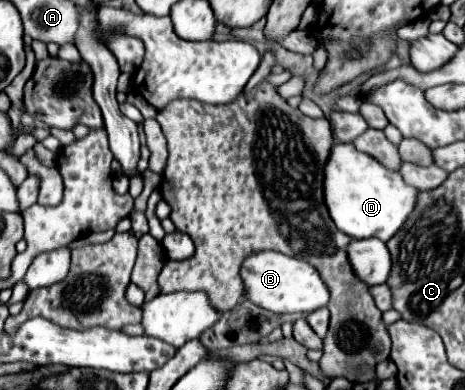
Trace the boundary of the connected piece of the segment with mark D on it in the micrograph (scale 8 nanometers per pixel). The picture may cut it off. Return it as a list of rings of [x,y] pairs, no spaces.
[[[335,144],[331,148],[331,154],[329,154],[329,160],[327,160],[323,174],[325,174],[323,198],[327,202],[327,210],[331,214],[331,220],[335,222],[335,226],[341,232],[345,232],[351,238],[371,238],[371,236],[375,236],[375,238],[387,242],[391,238],[391,234],[395,234],[403,226],[403,222],[407,220],[407,216],[415,208],[417,188],[405,184],[399,172],[387,170],[383,164],[379,164],[369,154],[359,152],[353,144]]]

